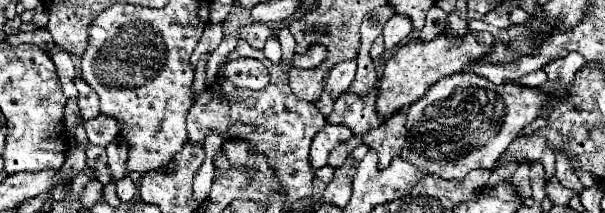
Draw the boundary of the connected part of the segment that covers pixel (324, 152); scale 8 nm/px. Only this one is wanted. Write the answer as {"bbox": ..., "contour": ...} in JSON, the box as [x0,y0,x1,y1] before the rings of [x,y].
{"bbox":[310,123,352,167],"contour":[[[326,123],[322,131],[316,133],[310,145],[310,161],[312,167],[324,167],[328,163],[328,153],[336,147],[340,141],[348,141],[352,137],[352,131],[344,125],[330,125]]]}

